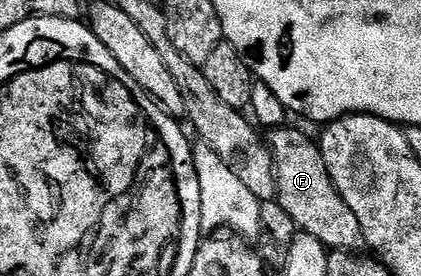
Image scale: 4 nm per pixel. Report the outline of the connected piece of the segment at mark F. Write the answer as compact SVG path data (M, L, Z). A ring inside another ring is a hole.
M286 124L270 129L268 131L269 138L267 134L269 153L273 156L273 172L277 176L276 202L287 212L287 216L291 216L291 220L295 220L300 233L315 236L315 240L323 243L326 250L330 252L360 251L365 246L365 237L361 231L359 216L355 216L355 212L351 212L351 208L347 208L347 200L343 200L343 196L335 188L335 184L327 172L327 164L321 155L320 145L314 139L312 142L303 131L292 130L291 126Z

